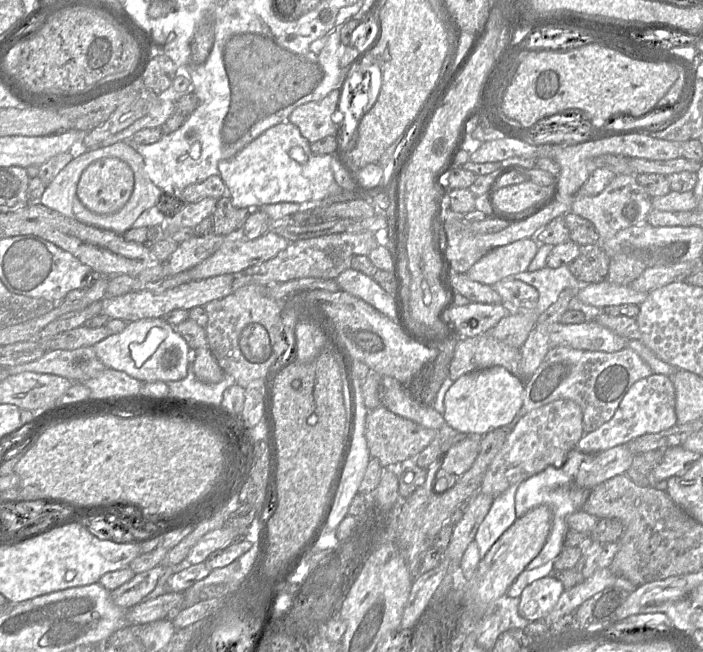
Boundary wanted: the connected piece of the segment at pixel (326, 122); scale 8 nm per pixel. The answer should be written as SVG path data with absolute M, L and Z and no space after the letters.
M335 89L321 100L302 104L291 112L288 121L296 125L310 143L336 136L338 125L333 121L333 114L338 109L340 95L340 89Z

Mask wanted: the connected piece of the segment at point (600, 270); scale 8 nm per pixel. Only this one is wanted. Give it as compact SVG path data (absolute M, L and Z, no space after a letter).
M600 244L583 245L581 253L568 266L571 273L580 283L598 283L607 278L610 258Z

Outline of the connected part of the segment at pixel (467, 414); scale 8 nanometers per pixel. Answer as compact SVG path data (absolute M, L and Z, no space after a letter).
M502 366L462 375L452 383L445 394L443 417L446 424L460 433L476 434L506 427L522 407L524 383L525 381Z

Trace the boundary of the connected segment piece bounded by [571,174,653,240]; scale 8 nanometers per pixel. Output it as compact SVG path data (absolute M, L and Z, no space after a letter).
M621 174L595 196L577 194L571 199L571 211L587 220L596 228L601 240L609 239L617 232L634 225L647 222L647 217L652 208L652 198L638 183L636 175Z

